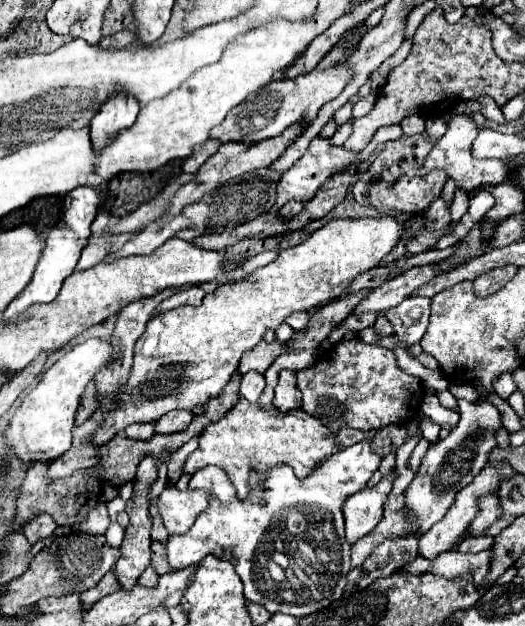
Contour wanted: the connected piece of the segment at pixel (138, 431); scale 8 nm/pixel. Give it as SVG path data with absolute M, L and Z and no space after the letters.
M149 422L149 424L133 424L125 430L125 436L127 438L133 438L133 440L149 440L151 436L155 434L155 422Z

